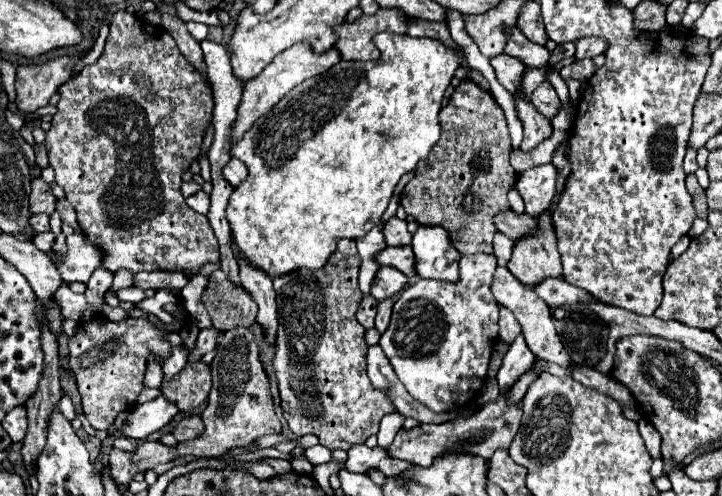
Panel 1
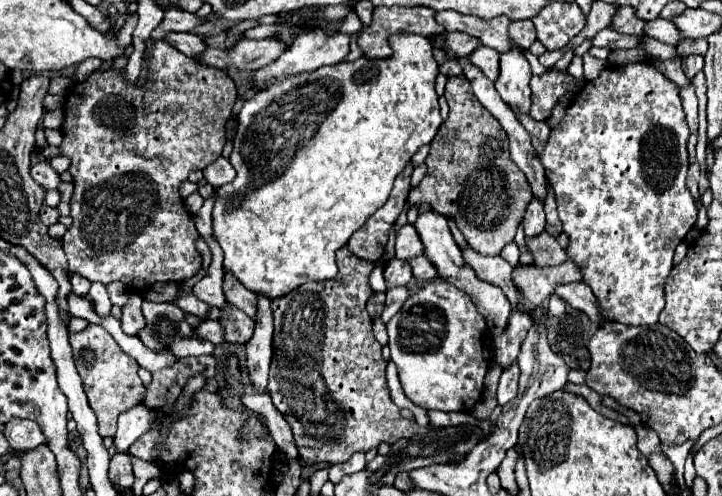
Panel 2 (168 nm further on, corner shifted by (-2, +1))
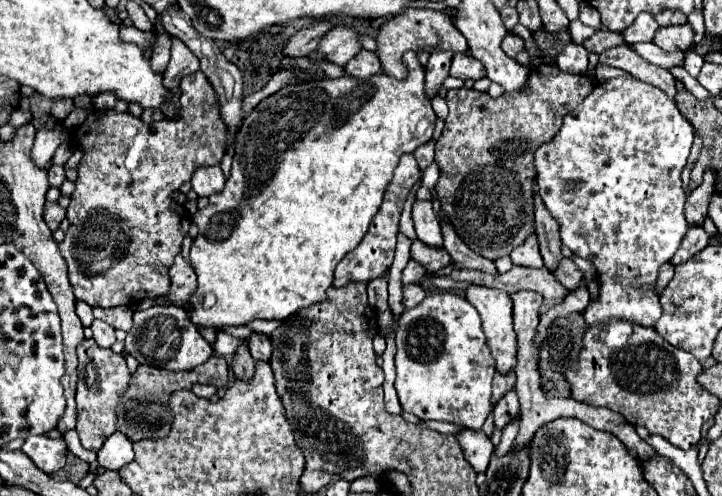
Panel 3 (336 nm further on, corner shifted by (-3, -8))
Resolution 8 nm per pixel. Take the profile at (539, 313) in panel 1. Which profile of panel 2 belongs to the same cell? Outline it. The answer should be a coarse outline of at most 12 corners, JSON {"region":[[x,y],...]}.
{"region":[[471,247],[463,257],[479,279],[501,287],[513,311],[519,311],[519,289],[513,267],[501,257],[483,257]]}

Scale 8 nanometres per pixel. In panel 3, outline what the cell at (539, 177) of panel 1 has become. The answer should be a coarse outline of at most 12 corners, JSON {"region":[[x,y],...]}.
{"region":[[536,234],[514,248],[514,266],[544,268]]}

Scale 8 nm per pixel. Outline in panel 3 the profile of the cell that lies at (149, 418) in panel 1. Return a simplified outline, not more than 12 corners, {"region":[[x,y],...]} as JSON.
{"region":[[116,432],[98,450],[98,466],[120,470],[134,460],[132,442]]}

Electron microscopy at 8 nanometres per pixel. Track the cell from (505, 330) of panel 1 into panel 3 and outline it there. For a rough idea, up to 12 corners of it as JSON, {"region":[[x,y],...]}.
{"region":[[496,374],[492,382],[492,404],[516,384],[516,374]]}

